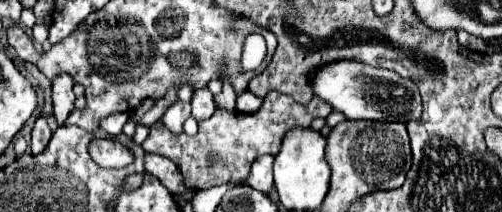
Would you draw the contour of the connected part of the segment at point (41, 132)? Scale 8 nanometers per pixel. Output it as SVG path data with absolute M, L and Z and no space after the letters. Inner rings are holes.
M37 118L37 122L35 122L35 126L33 126L33 138L31 138L31 154L33 156L37 156L37 154L41 154L43 150L45 150L45 146L49 144L49 140L51 140L51 130L49 130L49 126L47 126L47 122L45 122L45 118Z

